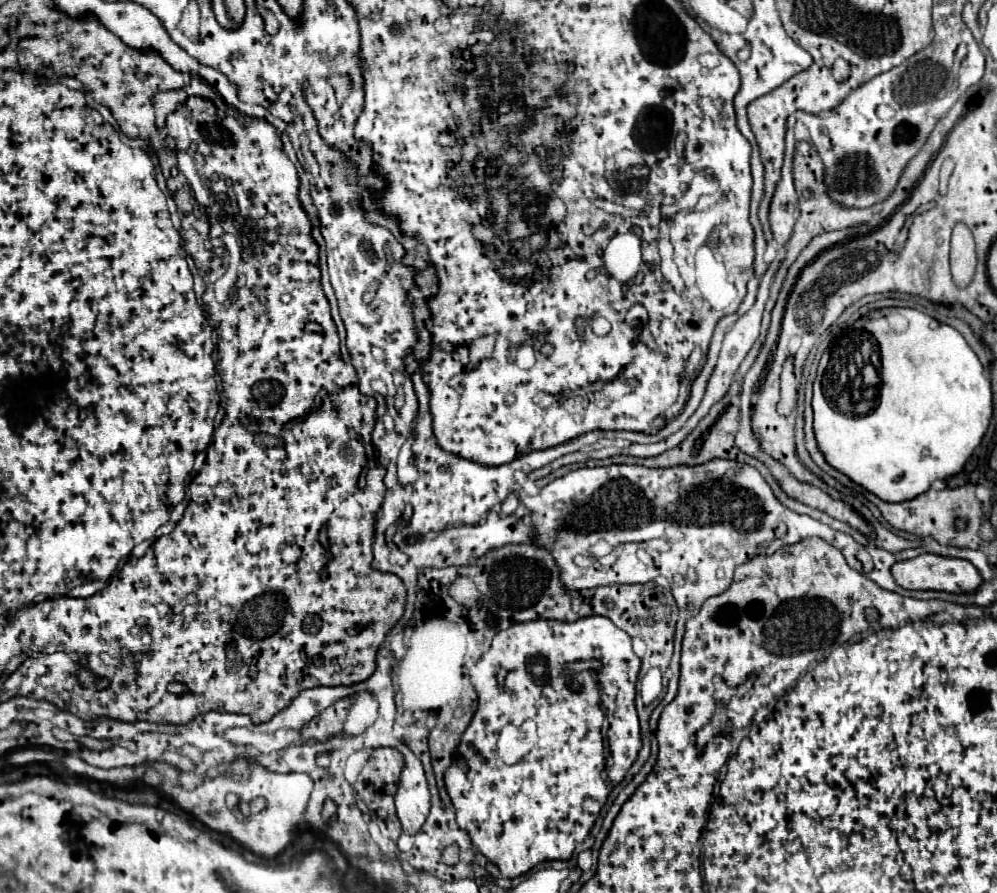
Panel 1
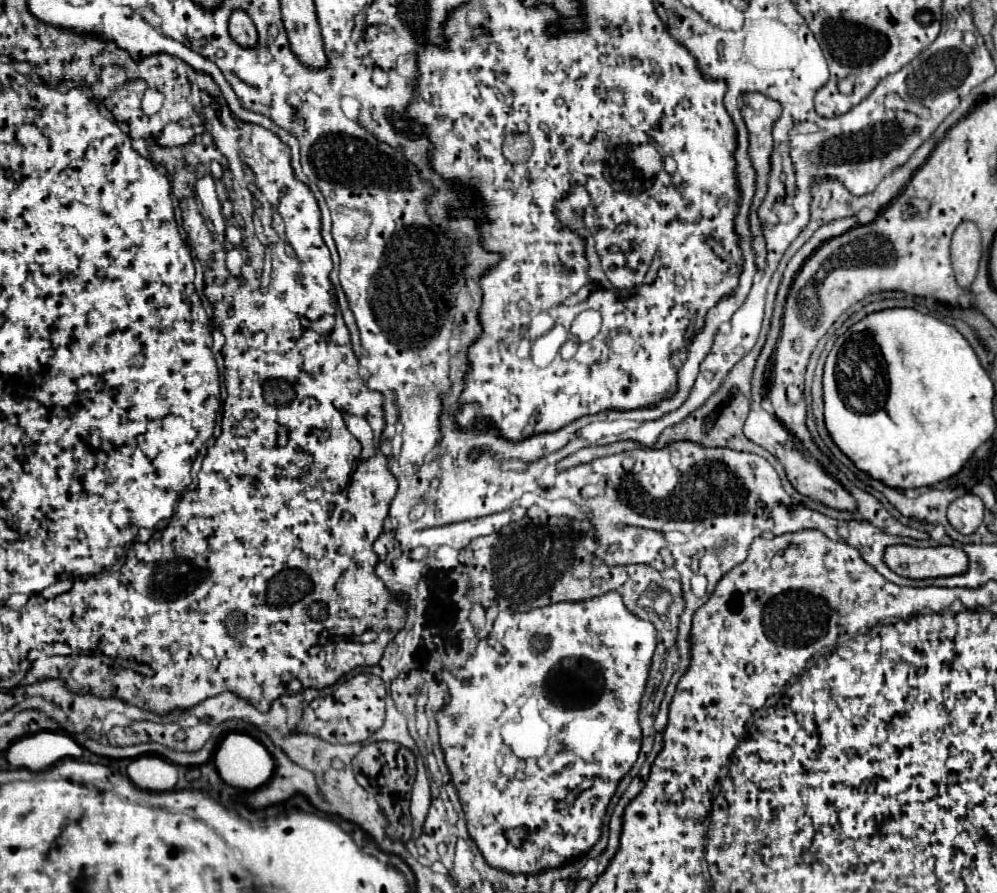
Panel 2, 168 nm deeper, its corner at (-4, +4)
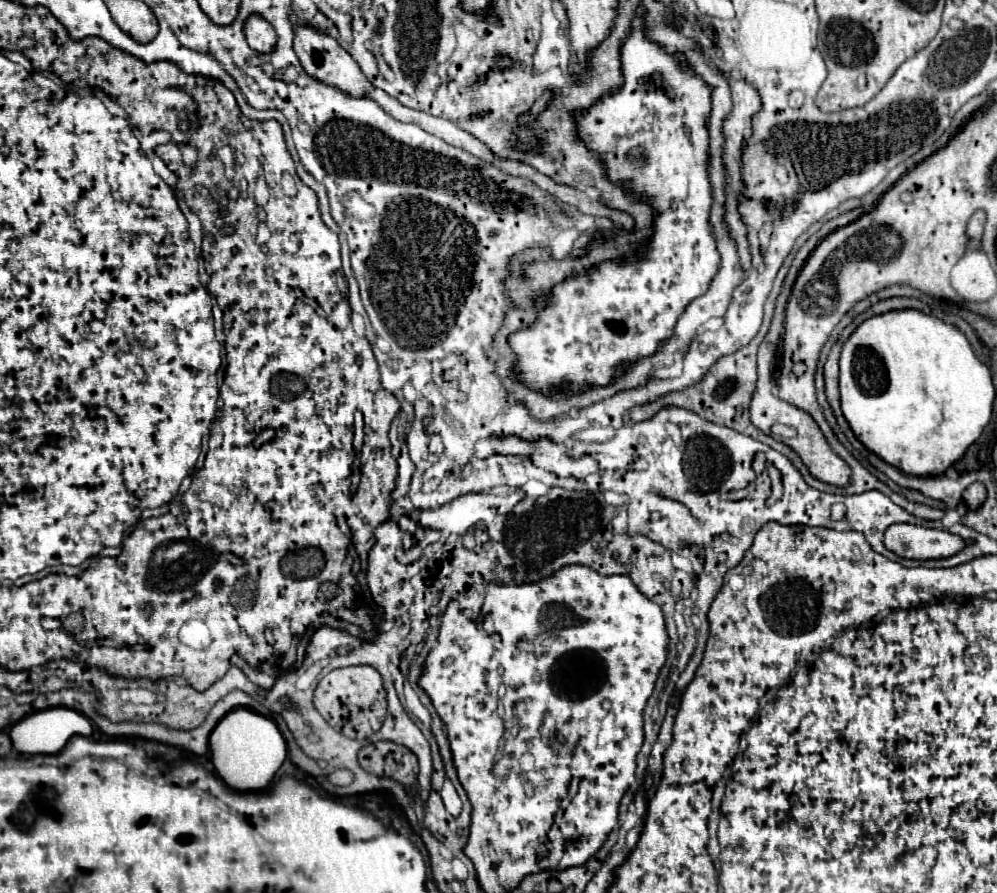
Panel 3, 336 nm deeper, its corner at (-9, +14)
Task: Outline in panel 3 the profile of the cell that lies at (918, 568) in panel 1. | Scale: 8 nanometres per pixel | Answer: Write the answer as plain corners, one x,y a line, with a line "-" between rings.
892,524
884,534
884,546
900,558
940,560
958,554
964,548
964,540
946,530

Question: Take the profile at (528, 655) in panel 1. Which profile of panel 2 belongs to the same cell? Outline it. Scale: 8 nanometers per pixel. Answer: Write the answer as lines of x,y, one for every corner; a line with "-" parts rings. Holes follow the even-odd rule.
607,592
603,596
597,598
589,598
583,602
555,602
543,608
533,608
529,612
509,612
503,610
497,614
495,622
493,622
493,630
491,630
489,640
481,640
475,654
469,658
469,672
471,678
461,680
453,674
449,674
449,670
443,670
447,674
447,686
449,686
449,696
451,700
437,712
437,724
439,724
439,736
441,736
441,746
445,752
445,762
447,768
451,772
453,784
459,792
459,800
463,806
463,812
467,816
467,828
469,828
469,836
473,838
473,842
477,844
477,848
481,850
485,862
497,870
509,872
509,874
539,874
543,870
549,868
559,868
563,864
569,864
571,860
575,860
577,856
589,852
591,846
597,844
597,840
601,838
601,828
603,828
603,816
607,810
609,800
613,798
619,780
631,770
631,766
637,760
639,748
641,748
641,726
639,726
639,704
645,692
645,682
647,682
647,674
651,668
651,658
657,646
657,632
655,626
647,620
637,618
633,612
627,610
627,606
623,604
623,598
619,592
-
535,698
539,702
539,714
541,718
549,724
549,736
547,736
547,750
541,758
533,758
533,760
501,760
501,750
503,750
503,738
501,738
501,726
507,720
519,720
519,712
521,706
529,700
-
515,828
527,828
527,840
521,848
517,848
511,840
509,840
509,832

